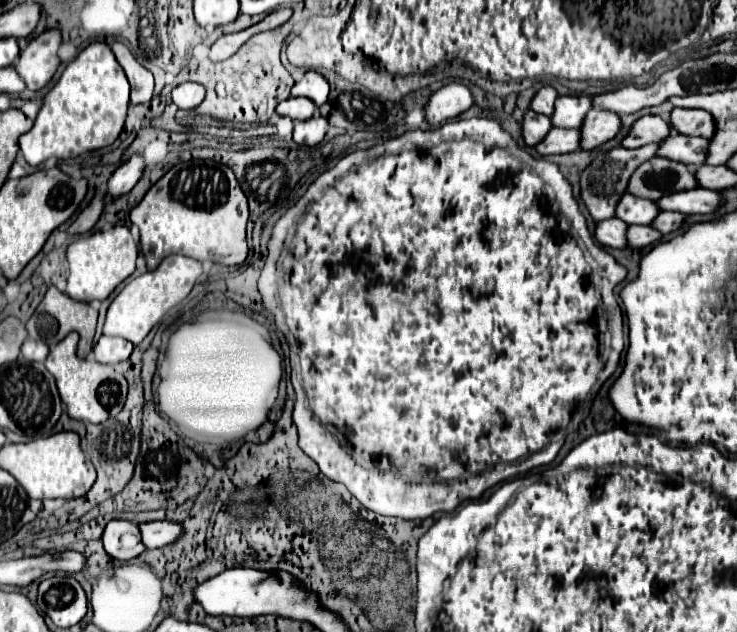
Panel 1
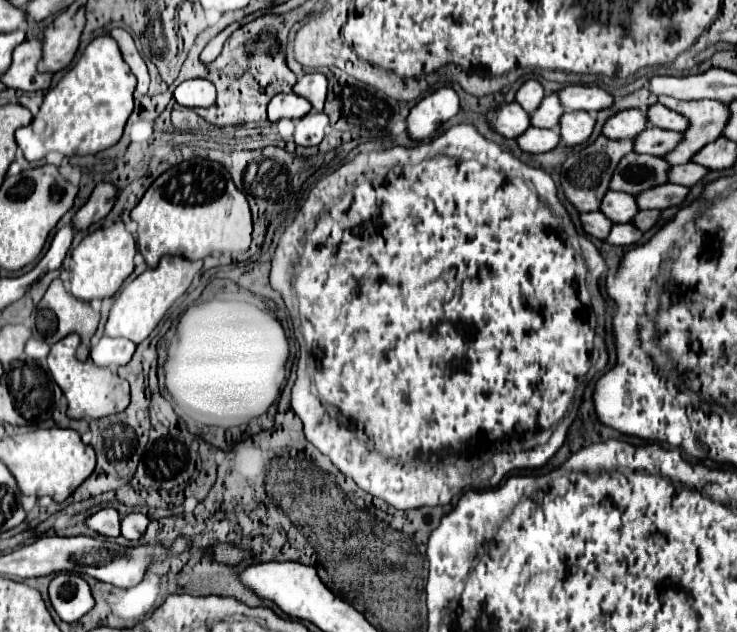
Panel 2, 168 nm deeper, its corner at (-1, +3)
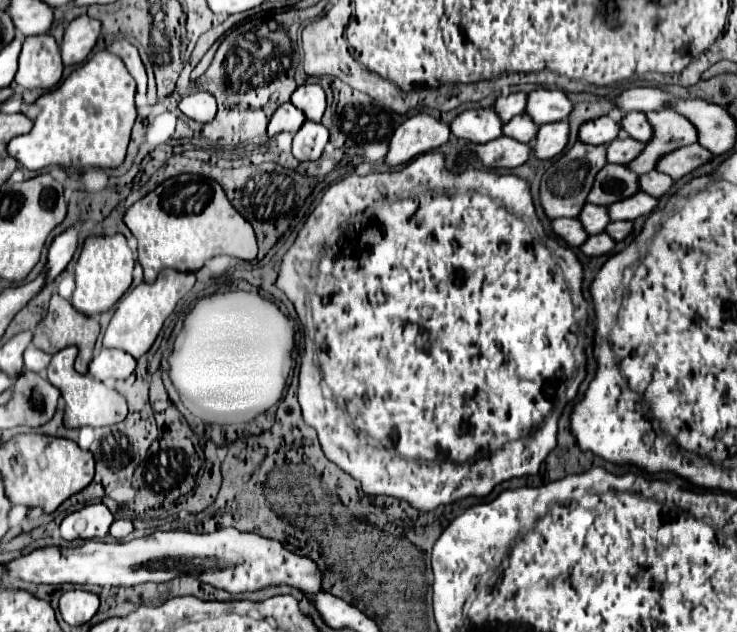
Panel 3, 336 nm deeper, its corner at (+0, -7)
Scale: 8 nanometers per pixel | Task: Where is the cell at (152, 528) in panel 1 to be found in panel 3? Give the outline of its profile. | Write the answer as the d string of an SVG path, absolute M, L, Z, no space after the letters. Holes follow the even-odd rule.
M119 519L119 521L115 521L113 525L111 525L111 537L115 537L115 539L123 539L123 537L127 537L129 533L133 533L133 523L131 521L127 521L127 519Z

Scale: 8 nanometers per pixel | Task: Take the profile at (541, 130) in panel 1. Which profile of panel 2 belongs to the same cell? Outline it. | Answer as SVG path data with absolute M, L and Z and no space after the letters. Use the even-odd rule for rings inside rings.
M500 103L498 111L494 109L494 115L488 119L488 123L496 133L514 139L530 127L530 115L518 103Z

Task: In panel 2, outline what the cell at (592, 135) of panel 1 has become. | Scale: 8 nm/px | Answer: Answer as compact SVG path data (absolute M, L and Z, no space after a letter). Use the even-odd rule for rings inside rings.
M566 111L560 119L560 141L566 145L584 143L594 127L594 119L582 111Z

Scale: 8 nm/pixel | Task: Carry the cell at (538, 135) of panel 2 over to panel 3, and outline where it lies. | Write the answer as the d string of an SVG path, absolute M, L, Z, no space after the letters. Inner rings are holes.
M507 135L483 145L469 145L469 149L477 153L485 167L519 167L533 153L531 143L521 143L517 139L509 139Z

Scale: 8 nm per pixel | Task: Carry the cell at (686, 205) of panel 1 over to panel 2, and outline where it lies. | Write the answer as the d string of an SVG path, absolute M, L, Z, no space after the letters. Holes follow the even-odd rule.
M662 183L654 189L646 189L636 195L638 209L666 209L670 205L680 205L686 199L688 189L674 183Z

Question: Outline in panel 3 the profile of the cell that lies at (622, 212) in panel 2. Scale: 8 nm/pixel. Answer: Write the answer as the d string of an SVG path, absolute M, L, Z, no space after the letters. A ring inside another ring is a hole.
M587 203L579 215L579 221L583 223L585 231L589 235L597 235L597 233L603 233L607 229L607 225L611 223L609 219L609 211L607 207L597 207L593 203Z

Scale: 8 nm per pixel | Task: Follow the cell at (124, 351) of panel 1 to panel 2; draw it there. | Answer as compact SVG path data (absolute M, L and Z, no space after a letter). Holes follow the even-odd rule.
M102 337L96 347L92 347L90 357L100 367L120 367L126 365L134 355L136 345L130 339L112 339Z

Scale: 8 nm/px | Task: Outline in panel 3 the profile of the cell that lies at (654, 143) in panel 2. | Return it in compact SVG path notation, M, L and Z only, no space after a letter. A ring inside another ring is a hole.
M619 135L613 143L607 145L607 161L609 163L621 163L627 165L633 159L637 159L637 155L645 149L645 143L629 137L629 135Z

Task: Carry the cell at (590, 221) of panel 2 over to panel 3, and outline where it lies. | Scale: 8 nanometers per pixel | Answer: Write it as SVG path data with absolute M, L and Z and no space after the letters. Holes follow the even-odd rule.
M555 219L553 231L563 237L571 247L581 247L581 243L585 243L585 239L589 237L589 233L585 233L585 229L581 227L579 219Z

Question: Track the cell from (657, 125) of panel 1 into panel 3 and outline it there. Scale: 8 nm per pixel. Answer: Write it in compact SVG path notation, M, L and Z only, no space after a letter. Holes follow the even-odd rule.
M599 117L581 125L579 141L589 145L607 145L619 137L619 131L621 125L617 121L613 121L611 117Z

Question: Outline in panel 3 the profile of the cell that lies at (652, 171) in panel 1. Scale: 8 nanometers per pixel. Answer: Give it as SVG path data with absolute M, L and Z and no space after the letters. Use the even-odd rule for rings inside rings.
M609 163L605 165L597 177L595 177L595 185L587 197L589 203L595 205L613 205L619 199L627 199L629 195L639 193L639 183L637 183L639 175L635 171L629 171L625 165L617 165L617 163Z

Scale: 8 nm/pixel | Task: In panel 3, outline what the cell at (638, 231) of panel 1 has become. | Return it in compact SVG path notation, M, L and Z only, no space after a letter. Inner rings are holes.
M599 233L599 235L591 235L583 245L581 245L581 251L585 255L605 255L609 251L615 249L615 239L609 237L607 233Z

